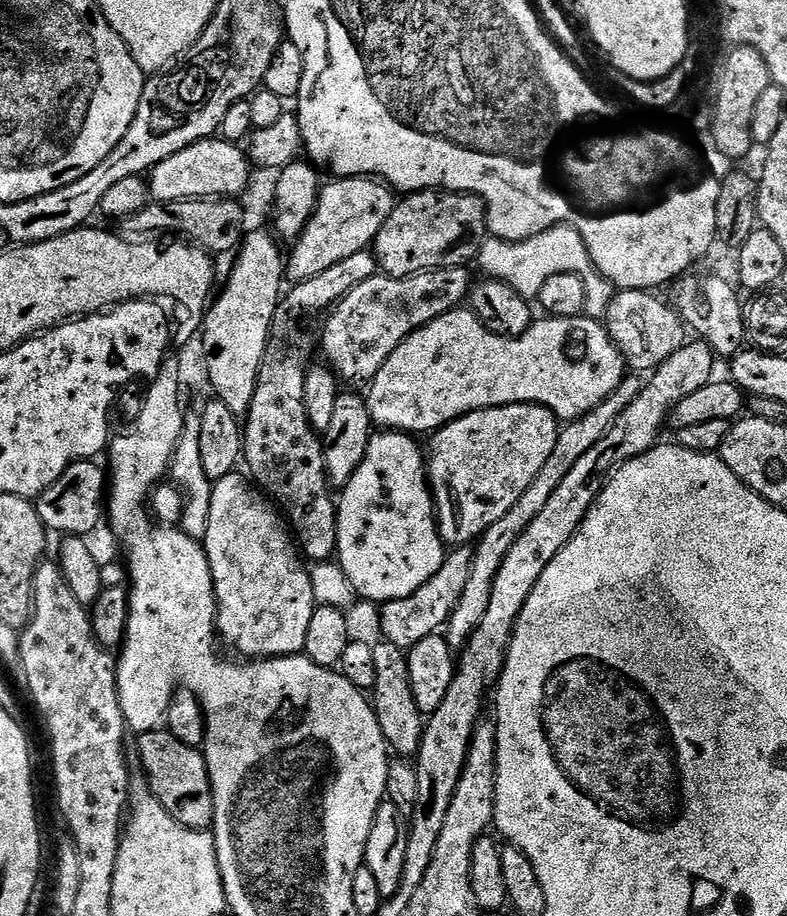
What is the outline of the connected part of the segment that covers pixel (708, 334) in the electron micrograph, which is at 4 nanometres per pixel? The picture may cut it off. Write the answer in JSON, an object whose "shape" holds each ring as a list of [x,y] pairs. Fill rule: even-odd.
{"shape":[[[693,274],[677,279],[671,285],[672,297],[670,303],[679,314],[681,320],[689,329],[696,331],[695,335],[704,340],[712,348],[717,357],[731,358],[739,353],[746,344],[744,330],[745,305],[740,304],[741,293],[737,285],[720,276],[712,276],[709,280],[700,281]]]}

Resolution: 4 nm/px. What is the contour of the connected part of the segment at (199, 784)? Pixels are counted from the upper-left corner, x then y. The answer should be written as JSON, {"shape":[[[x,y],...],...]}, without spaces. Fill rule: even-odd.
{"shape":[[[153,730],[139,733],[136,752],[140,755],[140,764],[144,767],[146,783],[162,802],[162,806],[182,826],[208,830],[212,827],[214,802],[212,801],[212,783],[208,777],[208,767],[204,753],[199,747],[184,745],[167,730]]]}

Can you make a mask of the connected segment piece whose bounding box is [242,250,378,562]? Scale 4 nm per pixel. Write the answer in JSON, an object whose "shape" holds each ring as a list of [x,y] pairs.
{"shape":[[[365,250],[350,254],[350,258],[340,260],[314,278],[299,281],[296,289],[283,297],[283,310],[276,313],[268,355],[260,367],[258,386],[242,432],[242,460],[252,471],[251,479],[286,513],[299,551],[312,562],[328,562],[335,557],[337,501],[331,496],[328,474],[324,471],[321,437],[310,426],[304,405],[304,377],[310,364],[304,347],[308,340],[300,336],[292,320],[312,316],[315,312],[327,313],[347,292],[354,290],[354,286],[377,272],[375,255]]]}

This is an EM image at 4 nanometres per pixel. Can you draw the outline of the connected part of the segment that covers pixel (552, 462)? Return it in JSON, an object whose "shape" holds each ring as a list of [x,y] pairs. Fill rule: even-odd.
{"shape":[[[570,420],[561,427],[560,437],[554,446],[554,454],[550,454],[550,458],[546,458],[546,466],[542,466],[542,470],[538,470],[538,474],[532,485],[526,490],[526,494],[522,494],[522,498],[518,498],[518,502],[514,506],[510,506],[510,514],[506,514],[506,518],[498,518],[498,522],[494,522],[494,526],[490,526],[490,530],[486,530],[484,535],[475,541],[470,582],[466,582],[466,590],[462,590],[462,598],[458,598],[458,606],[452,612],[446,625],[446,639],[453,650],[463,649],[474,634],[478,622],[482,622],[482,614],[486,614],[486,606],[490,606],[494,578],[498,578],[498,570],[502,566],[502,562],[506,562],[506,554],[510,554],[514,542],[518,542],[518,538],[526,530],[526,526],[530,526],[530,522],[534,522],[534,518],[538,518],[538,514],[542,514],[542,506],[546,506],[546,502],[550,502],[550,494],[554,494],[554,490],[558,490],[562,478],[566,478],[566,474],[570,474],[570,470],[574,470],[574,462],[578,462],[578,458],[582,458],[584,448],[582,443],[580,444],[580,426],[582,426],[580,420]]]}

